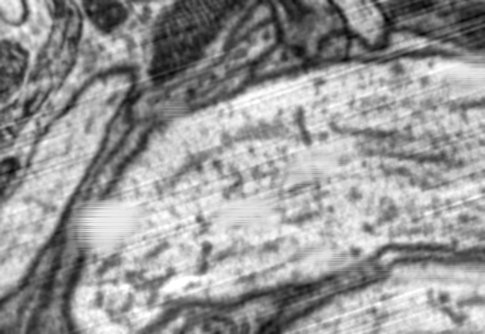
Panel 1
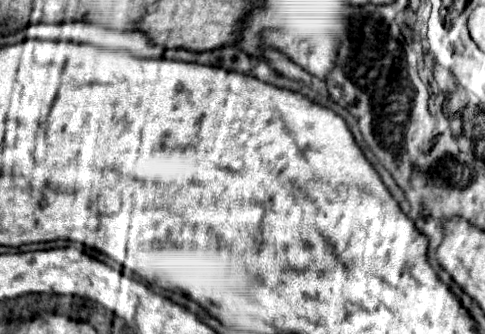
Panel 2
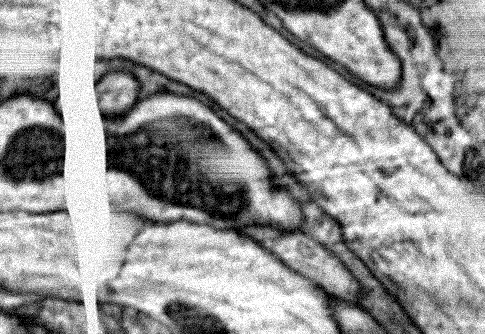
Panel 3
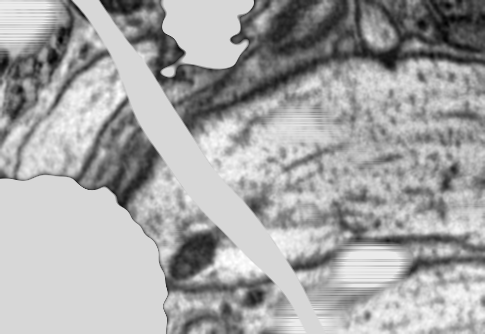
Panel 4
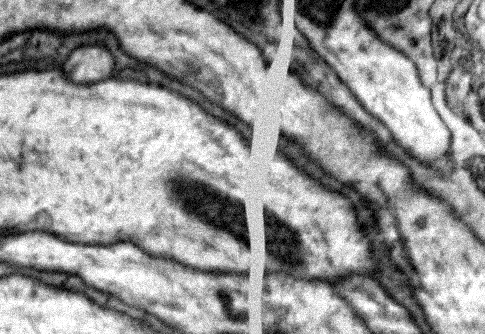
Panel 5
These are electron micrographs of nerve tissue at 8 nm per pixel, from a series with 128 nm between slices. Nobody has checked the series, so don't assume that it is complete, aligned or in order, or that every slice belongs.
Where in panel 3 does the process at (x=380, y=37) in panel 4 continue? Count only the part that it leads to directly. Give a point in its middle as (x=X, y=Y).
(x=114, y=95)

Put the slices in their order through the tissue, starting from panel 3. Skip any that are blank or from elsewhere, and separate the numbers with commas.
3, 5, 4, 1, 2

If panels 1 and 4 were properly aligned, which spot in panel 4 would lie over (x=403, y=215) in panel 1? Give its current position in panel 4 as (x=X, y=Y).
(x=413, y=209)

